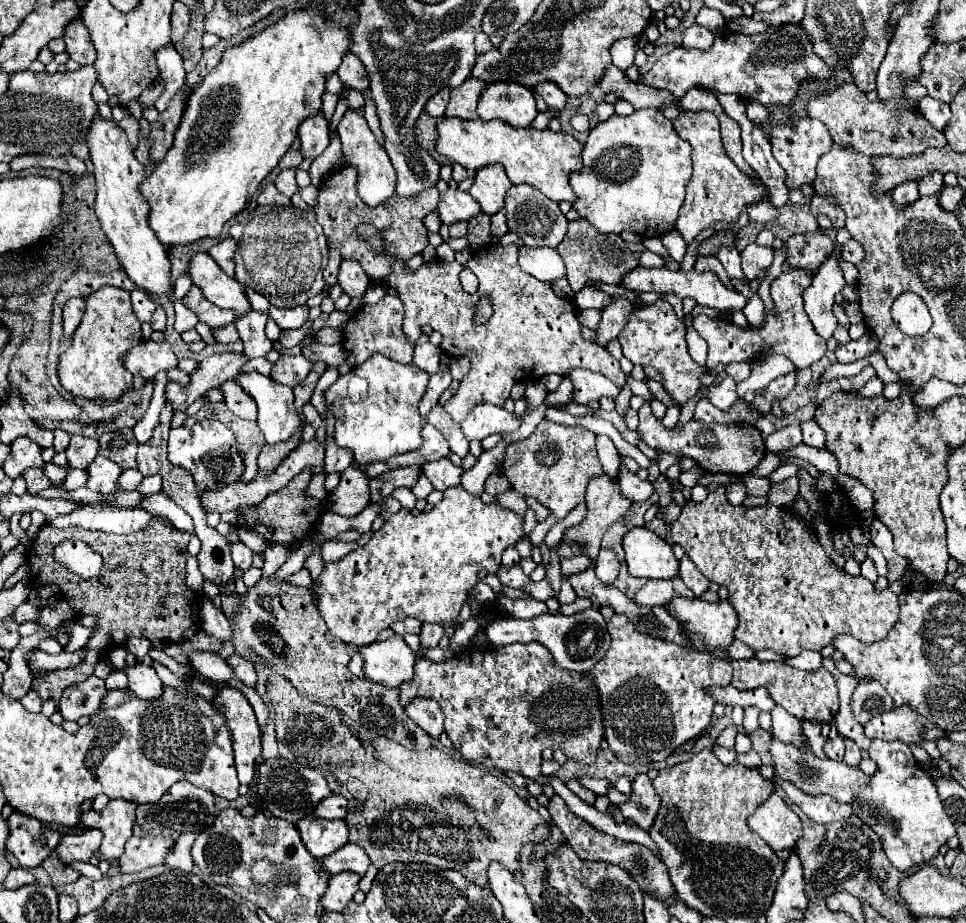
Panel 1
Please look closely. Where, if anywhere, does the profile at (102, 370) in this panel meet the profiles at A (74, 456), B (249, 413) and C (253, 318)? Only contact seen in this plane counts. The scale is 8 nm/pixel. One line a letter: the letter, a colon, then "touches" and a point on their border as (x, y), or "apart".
A: apart
B: apart
C: apart

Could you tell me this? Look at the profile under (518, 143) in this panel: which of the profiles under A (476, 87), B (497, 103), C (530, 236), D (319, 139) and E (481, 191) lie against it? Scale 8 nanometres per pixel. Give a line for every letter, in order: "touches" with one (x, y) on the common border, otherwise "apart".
A: touches (460, 119)
B: touches (503, 122)
C: touches (538, 190)
D: apart
E: touches (502, 166)

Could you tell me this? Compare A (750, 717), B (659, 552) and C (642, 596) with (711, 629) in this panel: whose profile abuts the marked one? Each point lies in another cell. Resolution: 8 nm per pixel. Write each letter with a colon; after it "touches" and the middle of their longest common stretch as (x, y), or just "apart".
A: apart
B: apart
C: touches (680, 596)

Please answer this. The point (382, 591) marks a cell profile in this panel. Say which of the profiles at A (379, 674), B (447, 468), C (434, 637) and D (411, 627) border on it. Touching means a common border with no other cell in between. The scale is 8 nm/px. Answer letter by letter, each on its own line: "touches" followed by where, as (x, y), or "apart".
A: touches (367, 644)
B: touches (452, 486)
C: touches (431, 622)
D: touches (408, 617)

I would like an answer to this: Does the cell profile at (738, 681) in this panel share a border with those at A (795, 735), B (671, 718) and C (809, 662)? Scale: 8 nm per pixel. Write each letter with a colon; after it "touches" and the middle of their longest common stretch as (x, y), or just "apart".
A: touches (788, 711)
B: touches (732, 671)
C: touches (801, 669)

